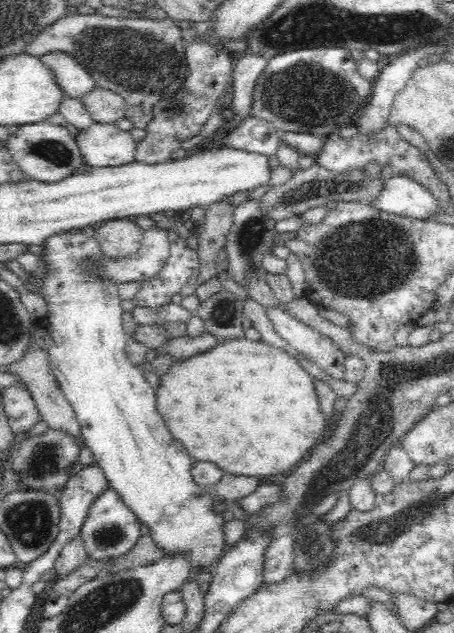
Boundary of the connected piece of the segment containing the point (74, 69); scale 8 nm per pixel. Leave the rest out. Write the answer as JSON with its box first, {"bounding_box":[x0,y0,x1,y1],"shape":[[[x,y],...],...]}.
{"bounding_box":[41,51,97,99],"shape":[[[54,51],[41,57],[41,61],[49,67],[65,97],[81,99],[97,86],[88,70],[68,53]]]}

